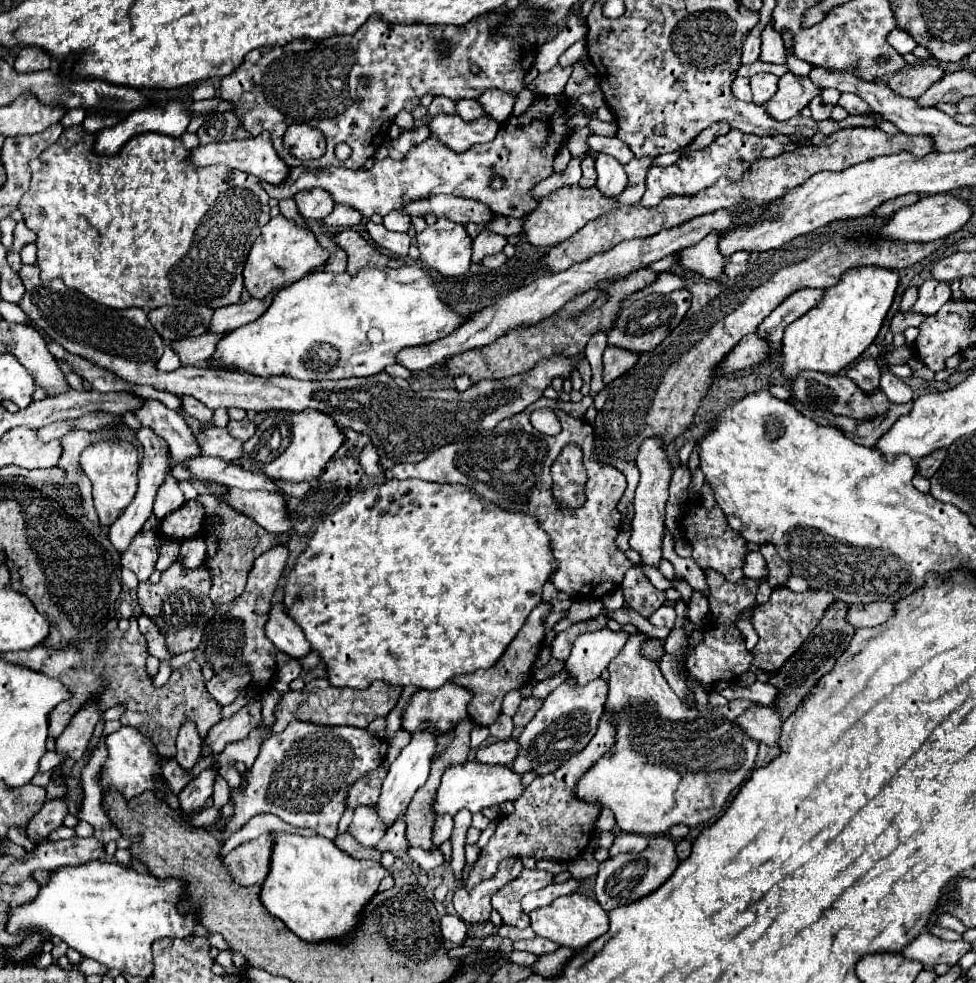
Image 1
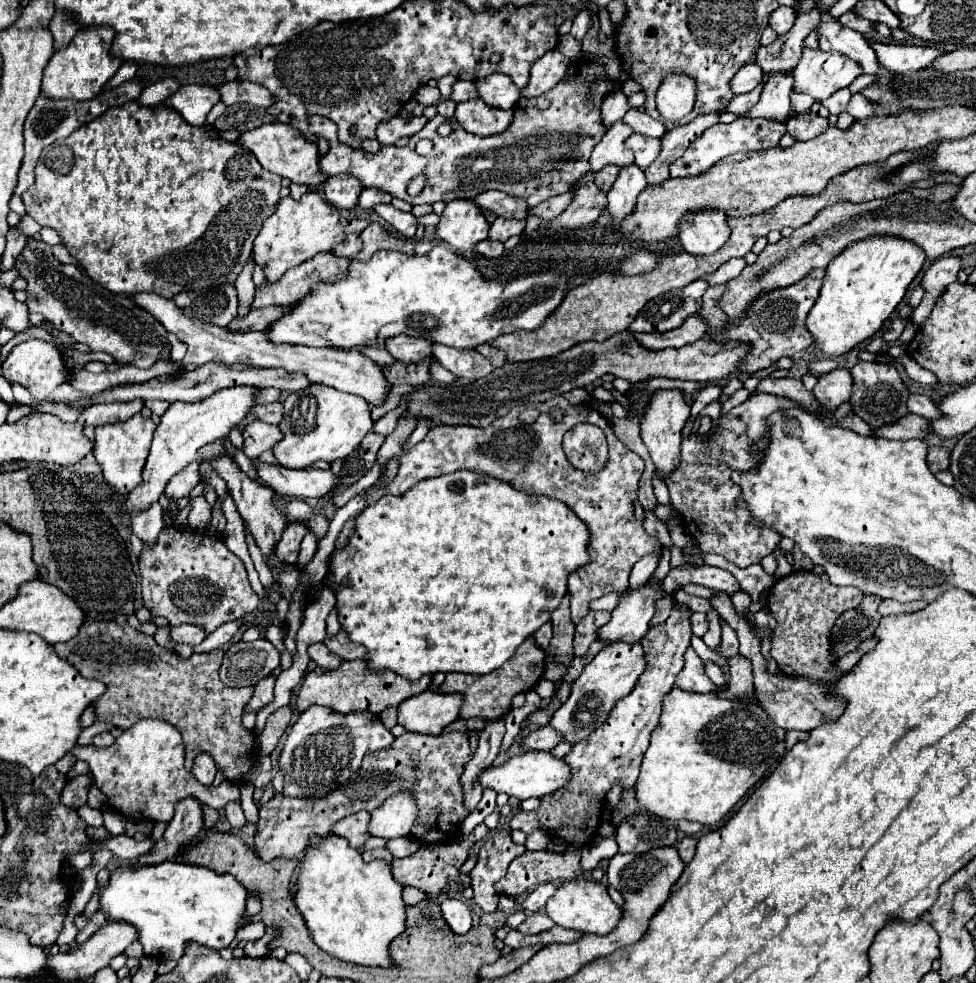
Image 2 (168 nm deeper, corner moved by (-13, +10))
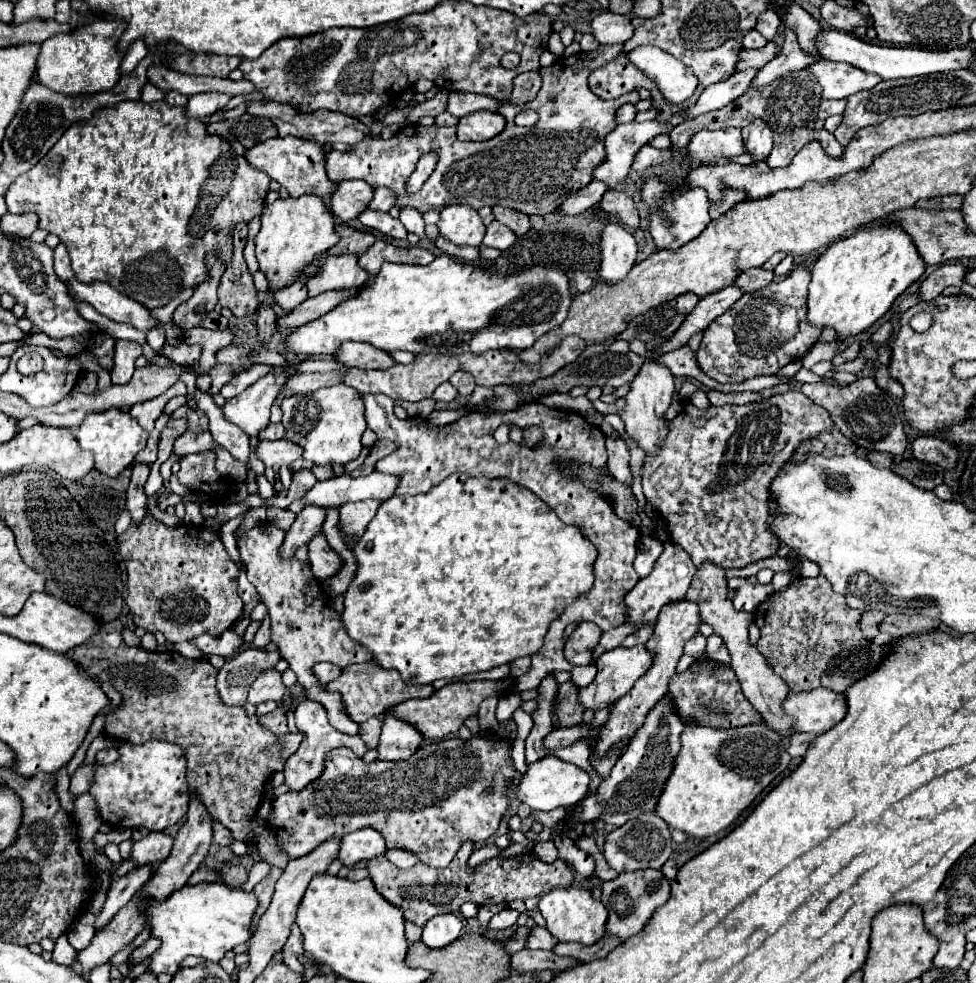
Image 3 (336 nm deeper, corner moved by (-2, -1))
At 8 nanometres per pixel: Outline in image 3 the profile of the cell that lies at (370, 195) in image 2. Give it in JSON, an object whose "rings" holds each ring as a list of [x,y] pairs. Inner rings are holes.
{"rings":[[[376,188],[376,196],[370,202],[370,208],[388,212],[392,206],[396,206],[396,192],[390,192],[390,188]]]}

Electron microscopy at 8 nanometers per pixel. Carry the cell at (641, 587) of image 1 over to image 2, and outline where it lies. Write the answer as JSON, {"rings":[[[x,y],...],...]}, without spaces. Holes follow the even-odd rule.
{"rings":[[[663,593],[663,597],[661,597],[659,601],[655,601],[655,615],[653,615],[653,619],[651,619],[651,627],[665,623],[665,619],[669,617],[673,605],[675,605],[673,595],[671,595],[671,593]]]}

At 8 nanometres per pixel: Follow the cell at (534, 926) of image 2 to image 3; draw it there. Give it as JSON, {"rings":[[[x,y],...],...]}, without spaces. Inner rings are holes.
{"rings":[[[532,928],[532,932],[528,934],[528,940],[526,940],[526,948],[530,950],[552,950],[554,946],[558,944],[558,940],[546,930],[546,928]]]}

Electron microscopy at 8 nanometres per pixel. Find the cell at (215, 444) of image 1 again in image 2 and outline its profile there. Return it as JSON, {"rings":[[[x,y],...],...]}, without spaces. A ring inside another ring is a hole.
{"rings":[[[251,421],[243,427],[243,451],[249,459],[257,459],[263,451],[271,449],[283,433],[275,425],[263,421]]]}

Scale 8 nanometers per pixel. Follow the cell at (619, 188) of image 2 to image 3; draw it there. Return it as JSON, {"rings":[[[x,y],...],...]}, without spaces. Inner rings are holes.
{"rings":[[[610,222],[602,232],[602,266],[600,278],[606,284],[616,284],[628,276],[636,260],[636,240],[618,222]]]}

